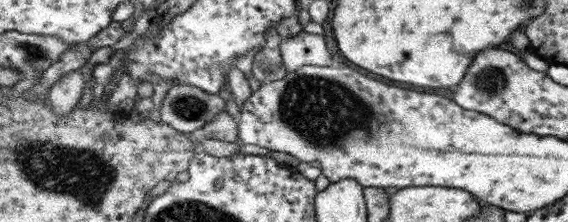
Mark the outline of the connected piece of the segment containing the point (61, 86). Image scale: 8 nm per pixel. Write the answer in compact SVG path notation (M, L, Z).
M73 70L51 85L48 95L49 105L57 115L65 115L77 106L85 87L86 81L81 70Z

